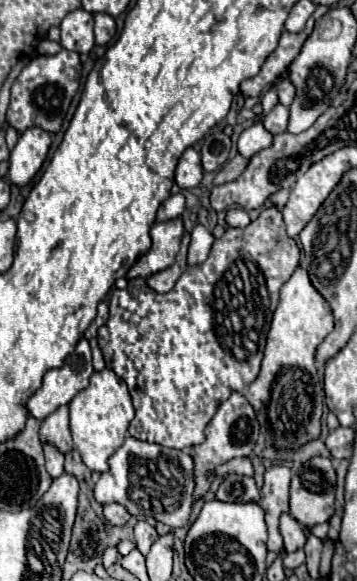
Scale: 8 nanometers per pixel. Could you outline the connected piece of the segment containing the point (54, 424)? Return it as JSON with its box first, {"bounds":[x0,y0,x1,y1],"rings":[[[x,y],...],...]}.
{"bounds":[40,404,72,454],"rings":[[[66,404],[42,420],[40,438],[42,442],[50,442],[58,446],[62,454],[72,450],[72,436],[70,436],[70,426],[68,426],[68,406]]]}

